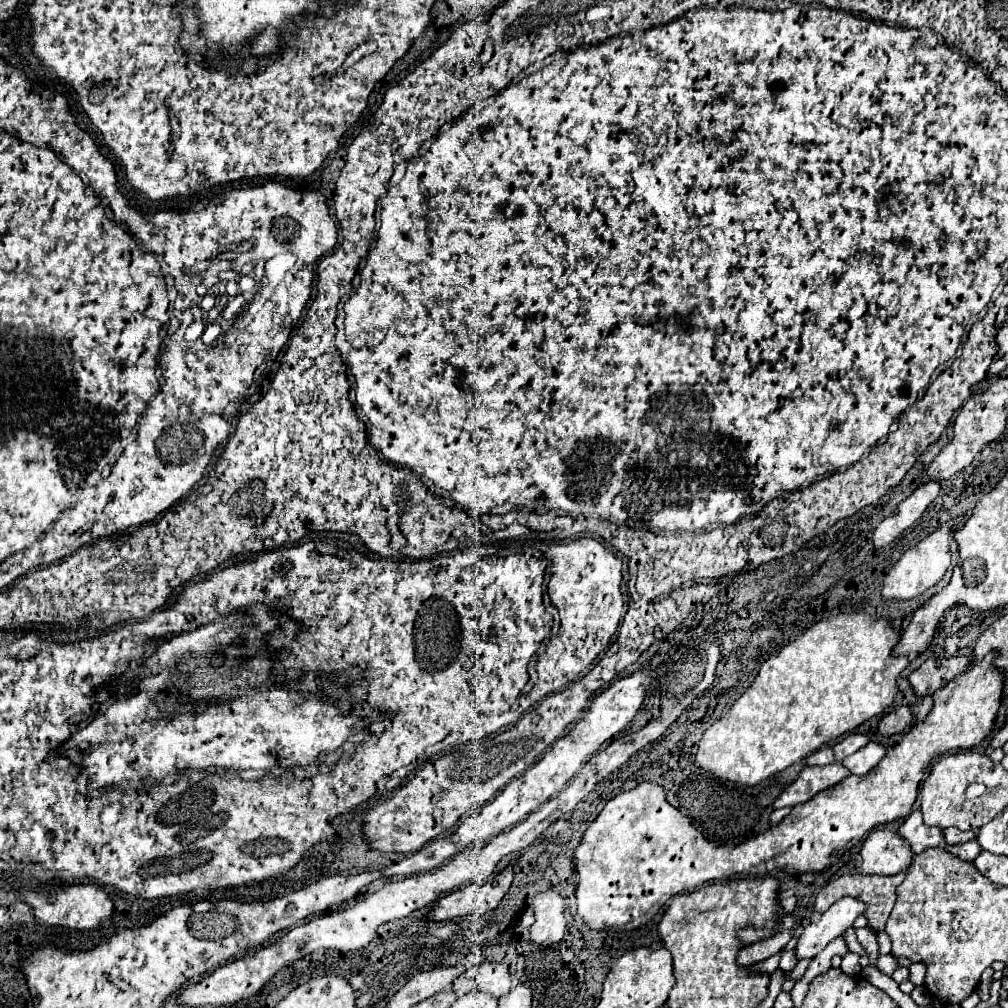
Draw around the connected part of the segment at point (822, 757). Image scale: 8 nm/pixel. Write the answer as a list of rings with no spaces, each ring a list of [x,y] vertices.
[[[820,749],[806,759],[806,765],[830,765],[830,763],[834,763],[832,749]]]

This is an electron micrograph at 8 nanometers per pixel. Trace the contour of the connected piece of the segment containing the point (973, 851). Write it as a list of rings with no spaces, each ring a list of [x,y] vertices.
[[[972,839],[972,841],[966,841],[962,845],[950,845],[950,847],[946,847],[946,851],[956,855],[962,861],[974,861],[978,857],[978,853],[982,851],[982,847],[978,845],[976,839]]]

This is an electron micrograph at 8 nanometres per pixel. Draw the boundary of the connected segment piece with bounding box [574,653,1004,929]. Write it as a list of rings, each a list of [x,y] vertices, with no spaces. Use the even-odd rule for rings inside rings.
[[[994,653],[986,655],[980,663],[972,665],[966,673],[956,675],[948,685],[944,685],[942,689],[938,689],[938,691],[932,695],[934,705],[932,705],[932,711],[926,715],[926,719],[920,719],[918,723],[914,723],[914,725],[910,727],[910,731],[908,731],[908,733],[906,733],[906,735],[904,735],[904,737],[902,737],[892,749],[888,749],[888,753],[884,755],[884,759],[882,759],[882,761],[870,771],[870,775],[866,775],[866,777],[856,777],[856,775],[846,777],[844,781],[836,783],[836,787],[830,787],[830,789],[818,793],[812,801],[802,803],[802,805],[796,805],[796,807],[794,807],[794,809],[792,809],[792,811],[790,811],[790,813],[788,813],[778,825],[774,825],[774,827],[770,827],[770,829],[766,829],[766,831],[762,831],[762,833],[758,833],[758,835],[746,839],[746,841],[740,843],[740,845],[726,847],[726,845],[718,845],[718,843],[714,843],[714,841],[710,843],[704,835],[700,835],[700,831],[694,829],[694,825],[690,823],[690,819],[688,819],[686,815],[682,815],[676,807],[672,807],[672,805],[666,801],[664,789],[662,789],[660,785],[656,785],[656,783],[642,783],[642,785],[638,785],[636,789],[632,789],[632,791],[624,791],[624,793],[616,795],[614,799],[610,799],[610,801],[604,805],[602,813],[600,813],[600,815],[596,817],[596,821],[586,829],[586,833],[584,833],[580,845],[576,847],[576,853],[574,853],[574,865],[576,865],[576,871],[578,871],[578,887],[576,887],[578,915],[586,921],[586,925],[588,925],[590,929],[614,929],[614,927],[638,929],[638,927],[646,925],[646,923],[648,923],[648,921],[650,921],[650,919],[652,919],[652,917],[664,907],[664,903],[666,903],[670,897],[678,895],[680,891],[682,891],[682,893],[684,893],[684,891],[694,891],[696,887],[700,887],[700,885],[704,885],[704,883],[708,883],[708,881],[728,879],[730,875],[736,875],[736,873],[746,873],[746,875],[766,875],[766,873],[770,873],[770,871],[774,871],[774,869],[778,869],[778,871],[786,871],[786,873],[810,873],[810,871],[812,871],[812,873],[818,873],[818,871],[830,867],[838,855],[844,855],[848,849],[852,849],[852,847],[854,847],[854,845],[856,845],[856,843],[858,843],[858,841],[860,841],[870,829],[874,829],[874,827],[878,827],[878,825],[884,825],[884,823],[892,823],[892,821],[896,821],[896,819],[900,819],[900,817],[906,817],[906,815],[912,811],[912,805],[914,805],[916,795],[918,795],[918,783],[920,783],[920,779],[924,777],[924,771],[928,769],[928,765],[936,759],[936,755],[940,755],[940,753],[948,753],[948,751],[956,751],[956,749],[972,749],[974,745],[982,743],[982,741],[986,739],[986,735],[994,729],[994,719],[996,719],[998,707],[1000,707],[1000,695],[1002,695],[1002,683],[1004,683],[1002,671],[992,667],[994,657],[996,657]]]

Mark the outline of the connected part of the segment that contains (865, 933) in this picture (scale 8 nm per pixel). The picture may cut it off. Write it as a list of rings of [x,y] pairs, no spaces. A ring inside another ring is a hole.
[[[864,927],[864,929],[856,929],[856,935],[858,935],[858,941],[866,947],[868,957],[870,957],[870,963],[876,965],[876,961],[878,961],[878,941],[876,941],[876,933],[870,931],[868,927]]]

